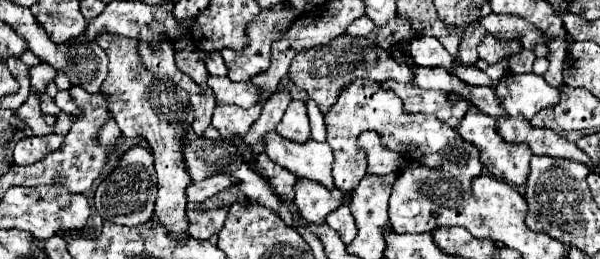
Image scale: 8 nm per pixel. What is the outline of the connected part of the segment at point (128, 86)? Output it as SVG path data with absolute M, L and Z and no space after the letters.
M102 33L96 43L108 55L108 77L102 83L102 93L108 95L108 109L112 117L126 137L142 137L152 149L158 175L158 199L154 215L172 233L172 237L186 239L186 185L190 185L192 179L186 173L186 163L182 161L182 141L190 133L190 121L194 121L190 97L184 89L178 89L174 81L154 75L142 65L142 59L138 57L138 41Z

